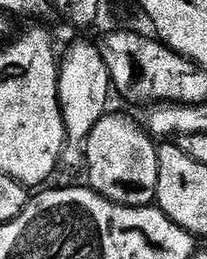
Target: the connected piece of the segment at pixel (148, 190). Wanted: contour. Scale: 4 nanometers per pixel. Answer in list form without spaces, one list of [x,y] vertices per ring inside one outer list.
[[[105,113],[89,133],[82,150],[88,158],[88,179],[93,191],[123,207],[155,204],[158,189],[158,150],[153,136],[124,115]]]

